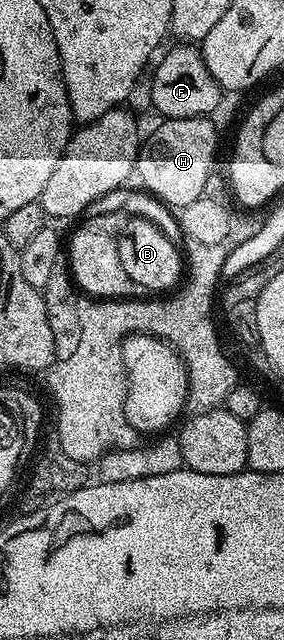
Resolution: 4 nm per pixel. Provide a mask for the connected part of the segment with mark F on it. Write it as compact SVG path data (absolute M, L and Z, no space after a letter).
M177 42L174 48L156 61L157 69L151 73L153 85L151 86L152 111L158 112L158 117L166 120L179 118L208 117L221 104L223 90L215 82L211 70L201 57L200 47L189 42Z

